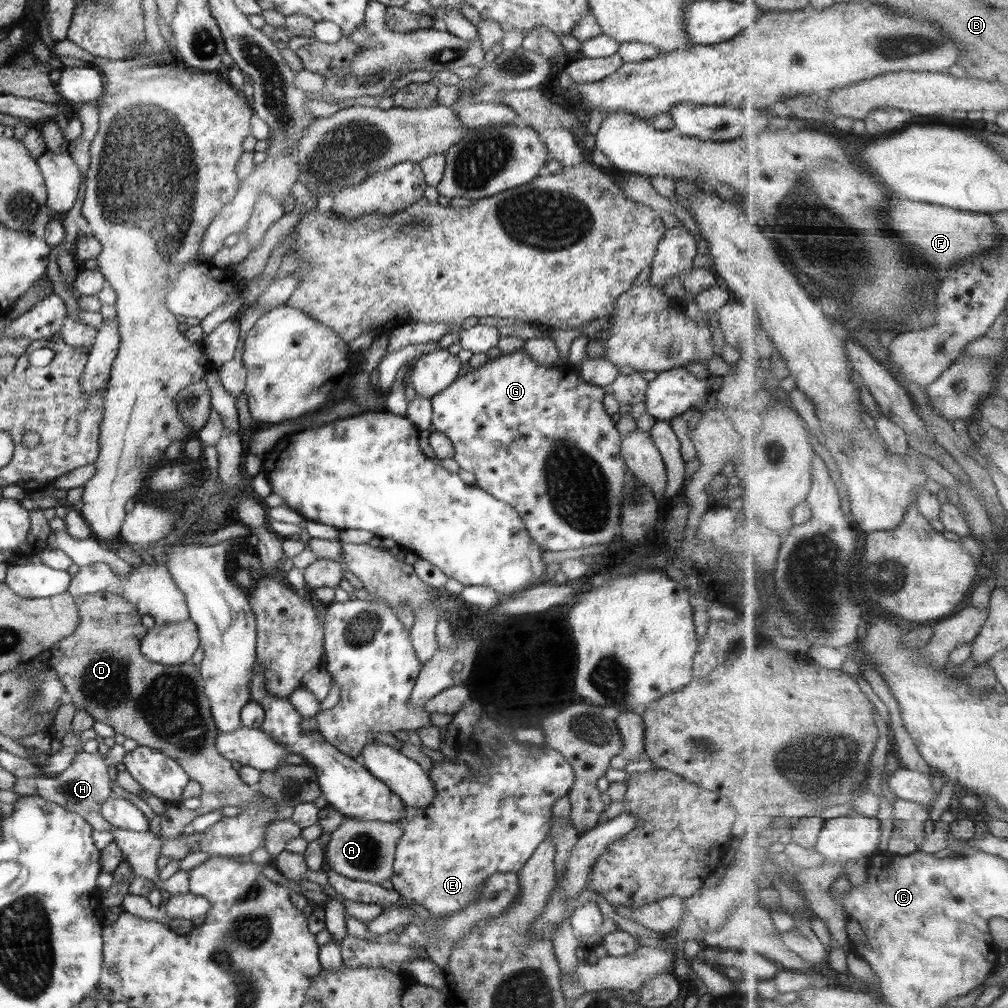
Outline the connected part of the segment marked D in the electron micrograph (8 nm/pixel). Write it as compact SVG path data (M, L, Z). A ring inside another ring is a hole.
M100 594L82 595L75 597L78 605L78 626L66 638L59 640L49 649L46 658L47 666L51 667L65 685L66 697L73 701L76 709L85 709L96 722L102 722L126 738L132 738L140 746L152 747L154 750L166 753L181 764L188 773L190 781L201 785L201 805L196 814L206 814L218 811L225 806L242 806L248 808L250 804L258 803L263 796L255 787L245 784L232 766L232 761L224 758L216 750L216 736L218 729L210 713L210 702L203 692L203 681L198 666L185 663L177 666L165 666L146 659L141 652L141 640L149 631L141 621L141 614L134 604L120 595ZM174 702L186 702L183 714L174 712Z

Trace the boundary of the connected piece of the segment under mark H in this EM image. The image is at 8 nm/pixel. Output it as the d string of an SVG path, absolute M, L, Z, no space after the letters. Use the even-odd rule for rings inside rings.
M83 750L74 757L72 764L57 777L21 778L17 780L11 791L21 797L40 796L46 801L54 802L84 817L90 811L100 812L100 805L113 796L109 782L110 774L108 774L108 766L106 766L103 756Z

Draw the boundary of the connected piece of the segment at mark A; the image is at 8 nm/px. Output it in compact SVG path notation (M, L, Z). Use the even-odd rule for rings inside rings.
M343 817L342 823L331 832L330 840L325 845L326 866L346 878L380 885L393 875L396 845L402 833L402 828L395 822Z

